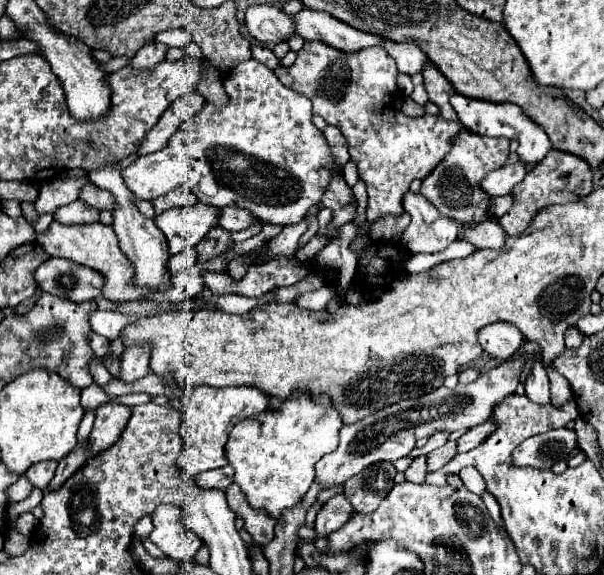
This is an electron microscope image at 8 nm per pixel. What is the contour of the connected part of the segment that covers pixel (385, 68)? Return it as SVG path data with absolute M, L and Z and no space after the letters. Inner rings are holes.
M306 42L302 50L296 56L296 62L290 68L278 66L274 70L276 78L290 90L304 94L306 98L312 100L312 110L320 114L326 124L332 124L340 128L344 134L348 148L350 148L350 160L356 162L358 168L358 178L366 184L368 192L368 206L366 206L366 218L368 222L380 220L388 214L400 216L404 214L402 208L402 198L408 192L408 186L414 178L424 180L450 152L454 138L462 132L460 122L444 120L440 114L424 114L420 118L410 118L402 112L402 92L398 90L398 108L396 108L396 64L394 58L384 50L384 48L366 48L356 54L344 54L338 52L336 48L322 44L322 42Z

